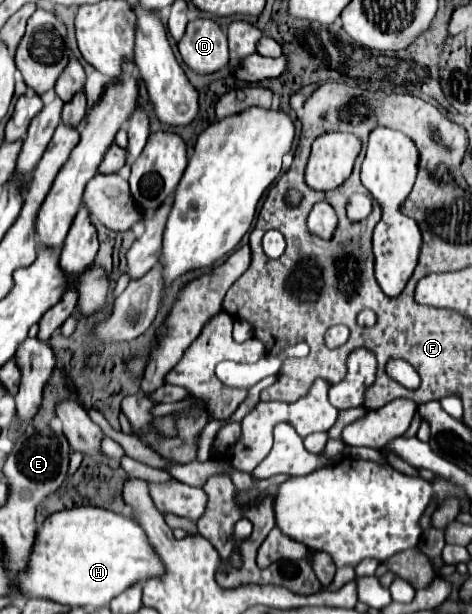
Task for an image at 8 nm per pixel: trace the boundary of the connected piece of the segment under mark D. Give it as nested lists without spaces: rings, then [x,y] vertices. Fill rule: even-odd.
[[[212,19],[190,21],[178,49],[184,63],[196,73],[214,73],[228,63],[226,33]]]

